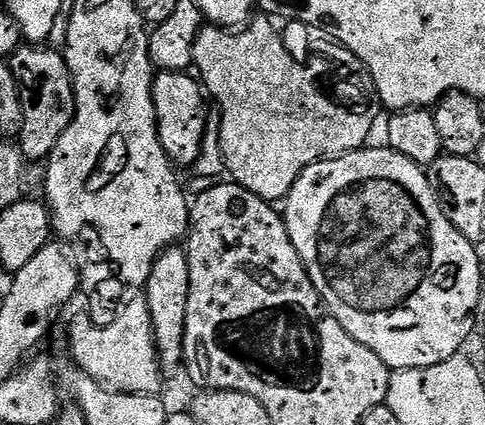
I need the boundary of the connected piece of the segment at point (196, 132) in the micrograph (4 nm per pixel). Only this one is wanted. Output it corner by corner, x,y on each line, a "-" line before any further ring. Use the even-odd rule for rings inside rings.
160,70
154,76
151,92
159,119
159,144
176,168
190,168
203,148
203,134
209,130
207,107
203,104
205,91
200,80
191,73

